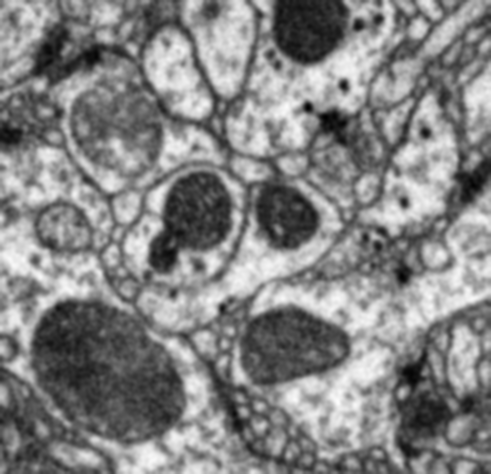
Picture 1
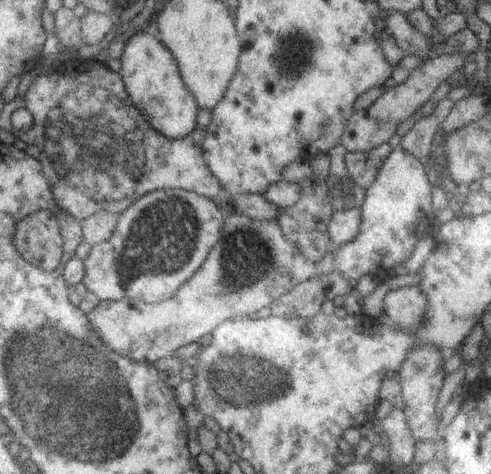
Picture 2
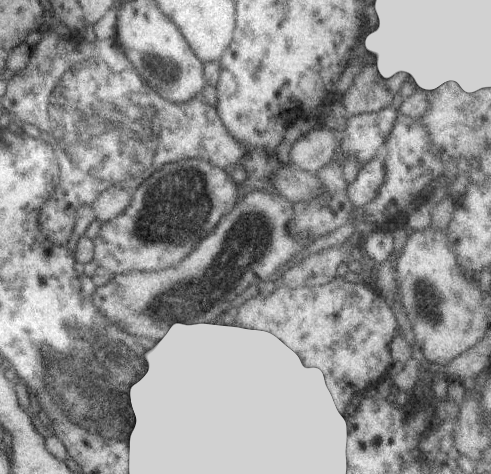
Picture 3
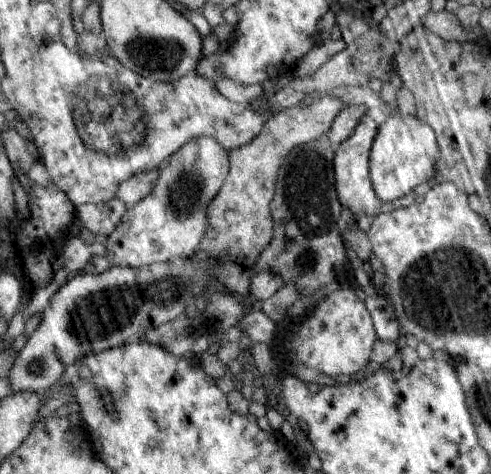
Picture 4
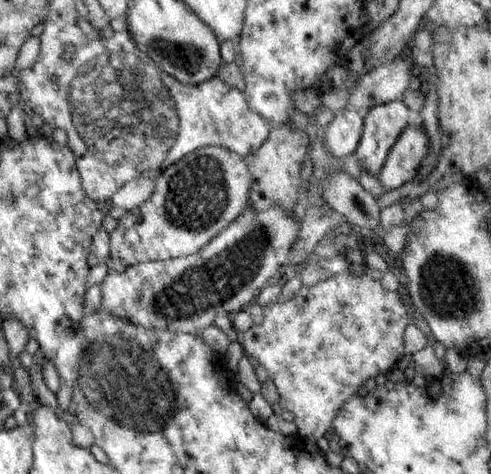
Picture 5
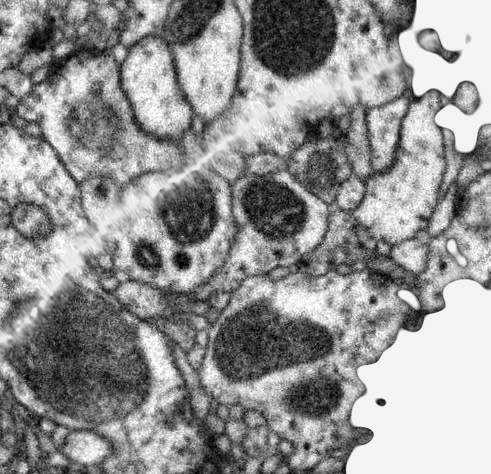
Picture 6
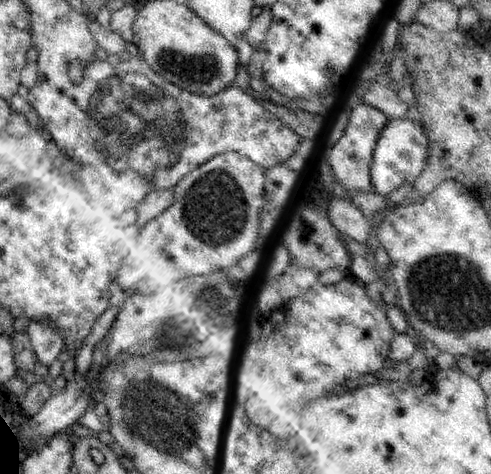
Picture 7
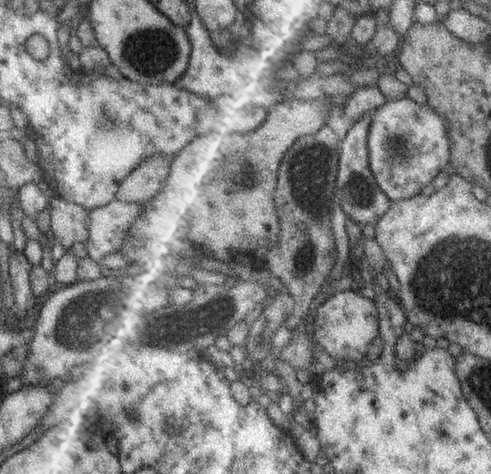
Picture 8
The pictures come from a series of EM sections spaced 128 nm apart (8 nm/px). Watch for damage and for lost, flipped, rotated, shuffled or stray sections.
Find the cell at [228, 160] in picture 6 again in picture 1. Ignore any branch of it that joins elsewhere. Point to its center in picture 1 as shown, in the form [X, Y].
[250, 171]

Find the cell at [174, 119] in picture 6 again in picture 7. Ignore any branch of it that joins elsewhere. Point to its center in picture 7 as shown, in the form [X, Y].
[170, 37]

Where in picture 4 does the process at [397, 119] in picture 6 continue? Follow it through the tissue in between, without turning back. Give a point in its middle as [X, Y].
[354, 188]

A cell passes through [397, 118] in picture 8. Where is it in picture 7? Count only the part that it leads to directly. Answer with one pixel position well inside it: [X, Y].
[400, 155]

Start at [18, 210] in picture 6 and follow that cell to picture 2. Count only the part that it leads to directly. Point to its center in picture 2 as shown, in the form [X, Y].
[38, 239]

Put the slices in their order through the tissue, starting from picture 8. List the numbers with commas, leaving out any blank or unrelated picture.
8, 4, 7, 5, 3, 2, 1, 6

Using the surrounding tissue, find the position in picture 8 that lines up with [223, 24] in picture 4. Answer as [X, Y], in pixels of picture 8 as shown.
[220, 30]

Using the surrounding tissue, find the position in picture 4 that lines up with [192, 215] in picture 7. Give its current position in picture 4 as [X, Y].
[161, 208]

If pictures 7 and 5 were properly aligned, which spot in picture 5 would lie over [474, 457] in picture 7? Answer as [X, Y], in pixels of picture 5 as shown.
[474, 449]

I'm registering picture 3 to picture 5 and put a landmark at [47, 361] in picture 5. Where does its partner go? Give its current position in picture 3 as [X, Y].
[27, 369]

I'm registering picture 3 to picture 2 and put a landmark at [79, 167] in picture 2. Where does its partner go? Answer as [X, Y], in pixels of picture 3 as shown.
[87, 143]

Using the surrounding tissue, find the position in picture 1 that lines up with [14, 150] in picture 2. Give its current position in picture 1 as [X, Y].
[38, 141]

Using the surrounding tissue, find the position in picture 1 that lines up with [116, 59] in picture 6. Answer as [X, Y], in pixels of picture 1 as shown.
[134, 62]

